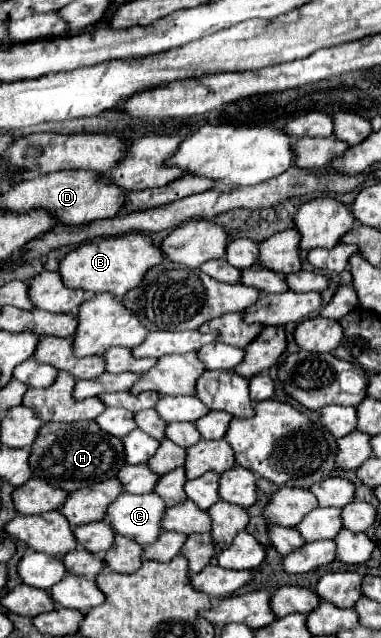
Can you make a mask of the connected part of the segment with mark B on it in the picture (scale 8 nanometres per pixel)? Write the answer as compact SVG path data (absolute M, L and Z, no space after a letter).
M129 232L111 238L97 238L93 242L85 242L79 248L71 250L61 262L59 274L63 274L63 280L69 288L81 288L93 294L113 292L121 300L125 292L137 288L143 276L163 260L165 254L161 252L159 246L155 246L155 242L149 236L139 232Z

